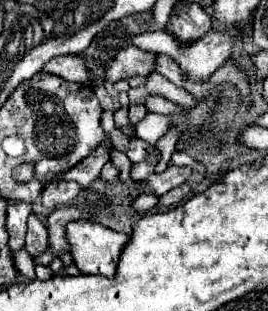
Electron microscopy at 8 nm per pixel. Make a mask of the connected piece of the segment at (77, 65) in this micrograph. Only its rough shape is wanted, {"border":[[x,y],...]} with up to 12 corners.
{"border":[[82,55],[54,57],[44,71],[66,81],[92,81]]}

